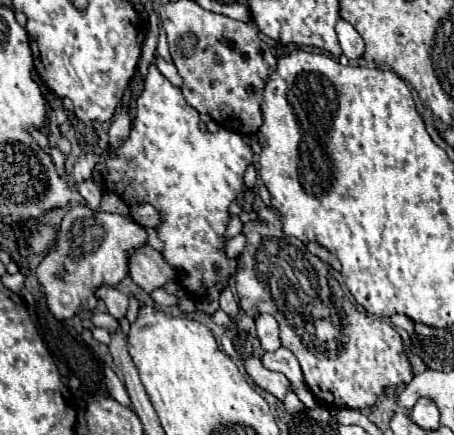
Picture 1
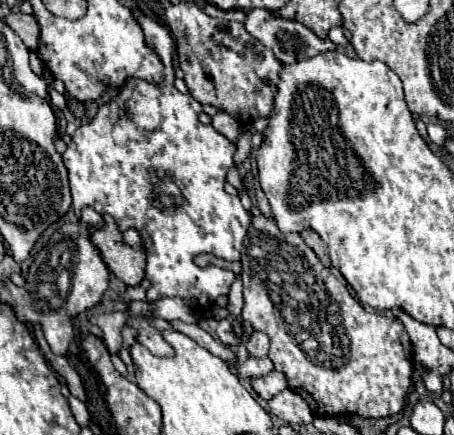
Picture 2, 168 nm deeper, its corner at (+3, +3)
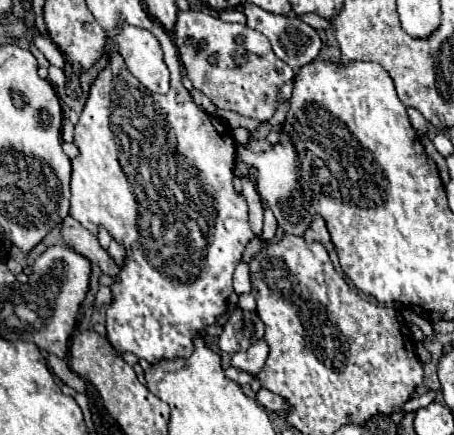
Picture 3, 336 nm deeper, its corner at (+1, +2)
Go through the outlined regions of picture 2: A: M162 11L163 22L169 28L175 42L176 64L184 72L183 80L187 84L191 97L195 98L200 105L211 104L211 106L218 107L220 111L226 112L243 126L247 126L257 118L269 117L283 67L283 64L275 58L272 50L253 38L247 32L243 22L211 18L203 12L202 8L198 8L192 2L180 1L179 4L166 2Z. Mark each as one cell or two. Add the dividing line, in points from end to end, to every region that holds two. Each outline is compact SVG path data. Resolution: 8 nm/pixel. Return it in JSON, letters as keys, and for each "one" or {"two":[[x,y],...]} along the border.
{"A":"one"}

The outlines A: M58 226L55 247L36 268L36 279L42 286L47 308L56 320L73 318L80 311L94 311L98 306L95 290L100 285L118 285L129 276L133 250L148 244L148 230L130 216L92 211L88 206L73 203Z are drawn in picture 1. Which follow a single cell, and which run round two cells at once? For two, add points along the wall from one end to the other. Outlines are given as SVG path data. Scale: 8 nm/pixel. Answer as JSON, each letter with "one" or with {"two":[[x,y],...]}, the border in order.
{"A":"one"}

